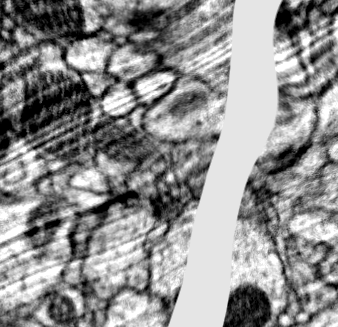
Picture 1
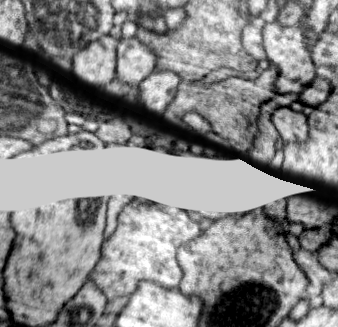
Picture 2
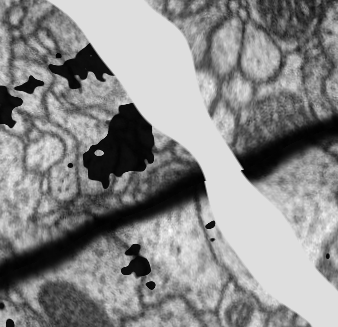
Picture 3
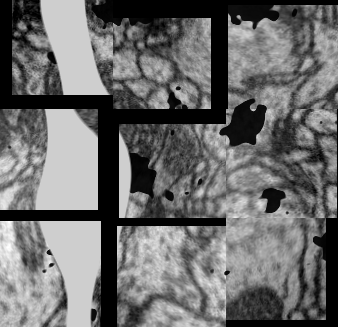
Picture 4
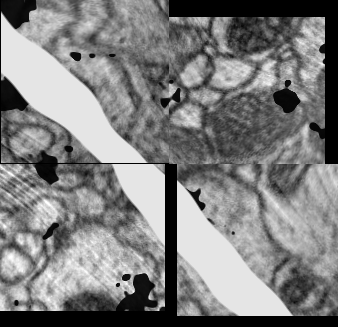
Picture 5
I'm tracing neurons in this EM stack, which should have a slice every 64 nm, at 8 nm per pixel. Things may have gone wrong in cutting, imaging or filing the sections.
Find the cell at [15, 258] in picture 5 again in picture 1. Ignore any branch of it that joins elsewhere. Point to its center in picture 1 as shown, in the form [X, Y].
[337, 270]

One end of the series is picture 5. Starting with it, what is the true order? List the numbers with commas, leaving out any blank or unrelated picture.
5, 3, 2, 4, 1

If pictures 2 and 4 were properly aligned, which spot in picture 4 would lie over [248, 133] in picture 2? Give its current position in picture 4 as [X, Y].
[273, 136]

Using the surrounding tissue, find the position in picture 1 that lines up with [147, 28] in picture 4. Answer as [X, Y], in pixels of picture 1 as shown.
[128, 24]

